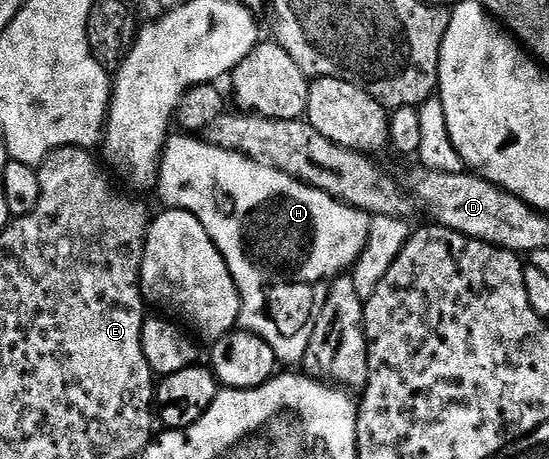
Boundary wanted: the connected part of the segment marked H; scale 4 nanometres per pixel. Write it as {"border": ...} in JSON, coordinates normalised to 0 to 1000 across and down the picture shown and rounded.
{"border":[[[315,292],[302,305],[301,329],[293,336],[293,364],[286,377],[282,418],[293,425],[293,436],[301,442],[295,447],[302,455],[330,453],[335,462],[344,462],[355,475],[362,475],[370,501],[377,501],[384,527],[392,527],[399,553],[413,571],[413,580],[421,588],[421,606],[439,643],[437,712],[448,723],[463,723],[466,732],[479,736],[479,745],[486,745],[494,754],[494,763],[501,763],[506,786],[514,795],[526,793],[519,797],[541,797],[554,786],[559,754],[566,745],[570,699],[577,695],[577,675],[585,669],[587,654],[592,651],[596,623],[605,619],[616,601],[634,595],[638,590],[636,582],[652,564],[645,588],[639,588],[641,614],[647,617],[647,632],[652,634],[654,649],[661,656],[672,654],[676,641],[681,638],[683,623],[696,612],[698,599],[705,597],[705,588],[718,575],[718,566],[729,553],[732,536],[740,532],[752,505],[750,495],[745,497],[741,488],[745,484],[732,473],[685,471],[676,475],[672,464],[658,462],[654,455],[639,451],[638,444],[614,436],[603,423],[588,423],[588,414],[568,410],[565,401],[556,401],[550,392],[539,392],[530,379],[515,379],[494,362],[464,353],[434,331],[406,327],[399,318],[383,314],[352,292]]]}

